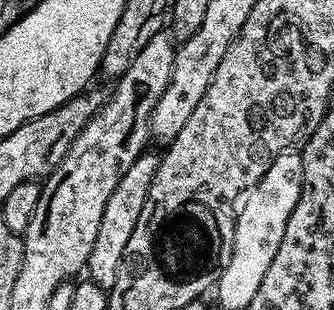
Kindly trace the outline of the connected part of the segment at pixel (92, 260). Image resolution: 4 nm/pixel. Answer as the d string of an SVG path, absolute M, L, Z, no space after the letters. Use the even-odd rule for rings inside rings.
M151 150L141 152L134 166L122 174L122 182L114 186L114 194L110 194L110 202L106 202L106 210L102 210L102 226L98 230L98 238L94 242L94 250L86 265L87 275L98 286L106 290L112 289L118 278L118 266L122 266L122 254L126 254L126 242L130 242L130 234L134 234L134 226L138 222L138 214L142 214L142 206L146 202L146 194L150 194L150 182L154 182L154 174L160 165L160 156Z

